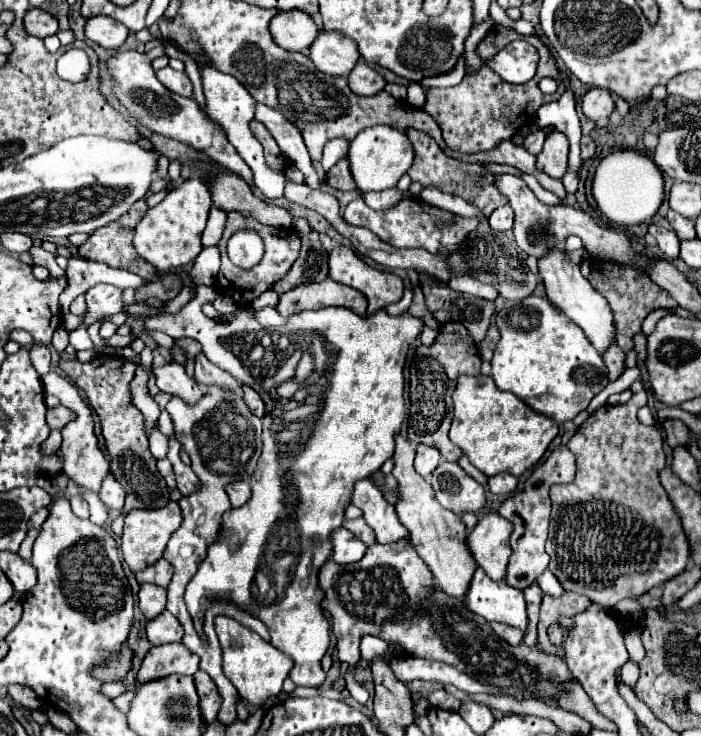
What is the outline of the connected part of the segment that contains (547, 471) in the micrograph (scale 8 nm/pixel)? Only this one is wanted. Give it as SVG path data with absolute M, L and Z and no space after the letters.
M558 446L546 462L542 462L532 476L526 480L524 490L516 492L512 498L504 500L500 506L500 514L508 518L514 524L514 532L510 536L510 546L512 546L512 556L508 564L508 574L506 574L506 584L514 588L526 588L536 578L548 568L548 554L544 550L544 542L548 536L548 524L550 524L550 486L554 484L568 484L576 476L576 464L574 464L574 454L566 446Z

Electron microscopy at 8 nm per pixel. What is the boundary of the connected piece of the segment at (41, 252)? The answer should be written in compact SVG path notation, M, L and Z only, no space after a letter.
M32 246L30 250L28 250L28 254L32 256L32 260L34 260L34 264L36 266L46 266L48 270L50 270L50 274L52 276L62 276L62 268L56 264L56 260L54 260L54 254L52 252L46 252L44 248L40 248L40 246Z

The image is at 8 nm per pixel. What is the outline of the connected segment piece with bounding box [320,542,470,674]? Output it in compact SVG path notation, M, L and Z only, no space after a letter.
M374 544L360 562L350 566L338 566L336 562L328 560L320 570L320 588L326 592L322 606L332 616L332 630L338 640L336 648L340 662L356 666L360 636L372 634L386 642L402 644L406 654L440 660L470 674L464 664L458 666L460 658L440 644L442 640L434 632L432 620L424 614L424 606L428 604L428 596L432 592L432 572L410 544Z

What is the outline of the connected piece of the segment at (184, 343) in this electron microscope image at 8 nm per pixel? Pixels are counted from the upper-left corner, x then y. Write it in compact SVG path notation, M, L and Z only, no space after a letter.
M178 340L178 344L180 344L180 348L188 354L188 362L186 362L188 376L194 376L194 356L196 356L202 348L198 346L196 340Z

